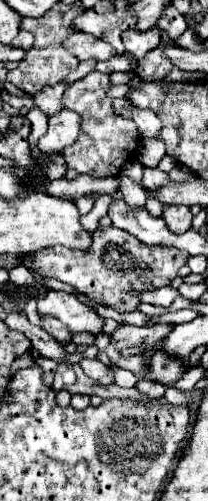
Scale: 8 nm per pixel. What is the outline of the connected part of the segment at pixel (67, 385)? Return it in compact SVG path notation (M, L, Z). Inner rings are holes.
M59 363L54 376L54 384L52 384L54 392L66 390L70 394L96 394L100 398L136 398L136 400L148 400L144 394L140 394L136 388L120 388L118 384L110 384L110 386L102 386L98 382L94 382L92 378L88 378L78 363L67 364Z

